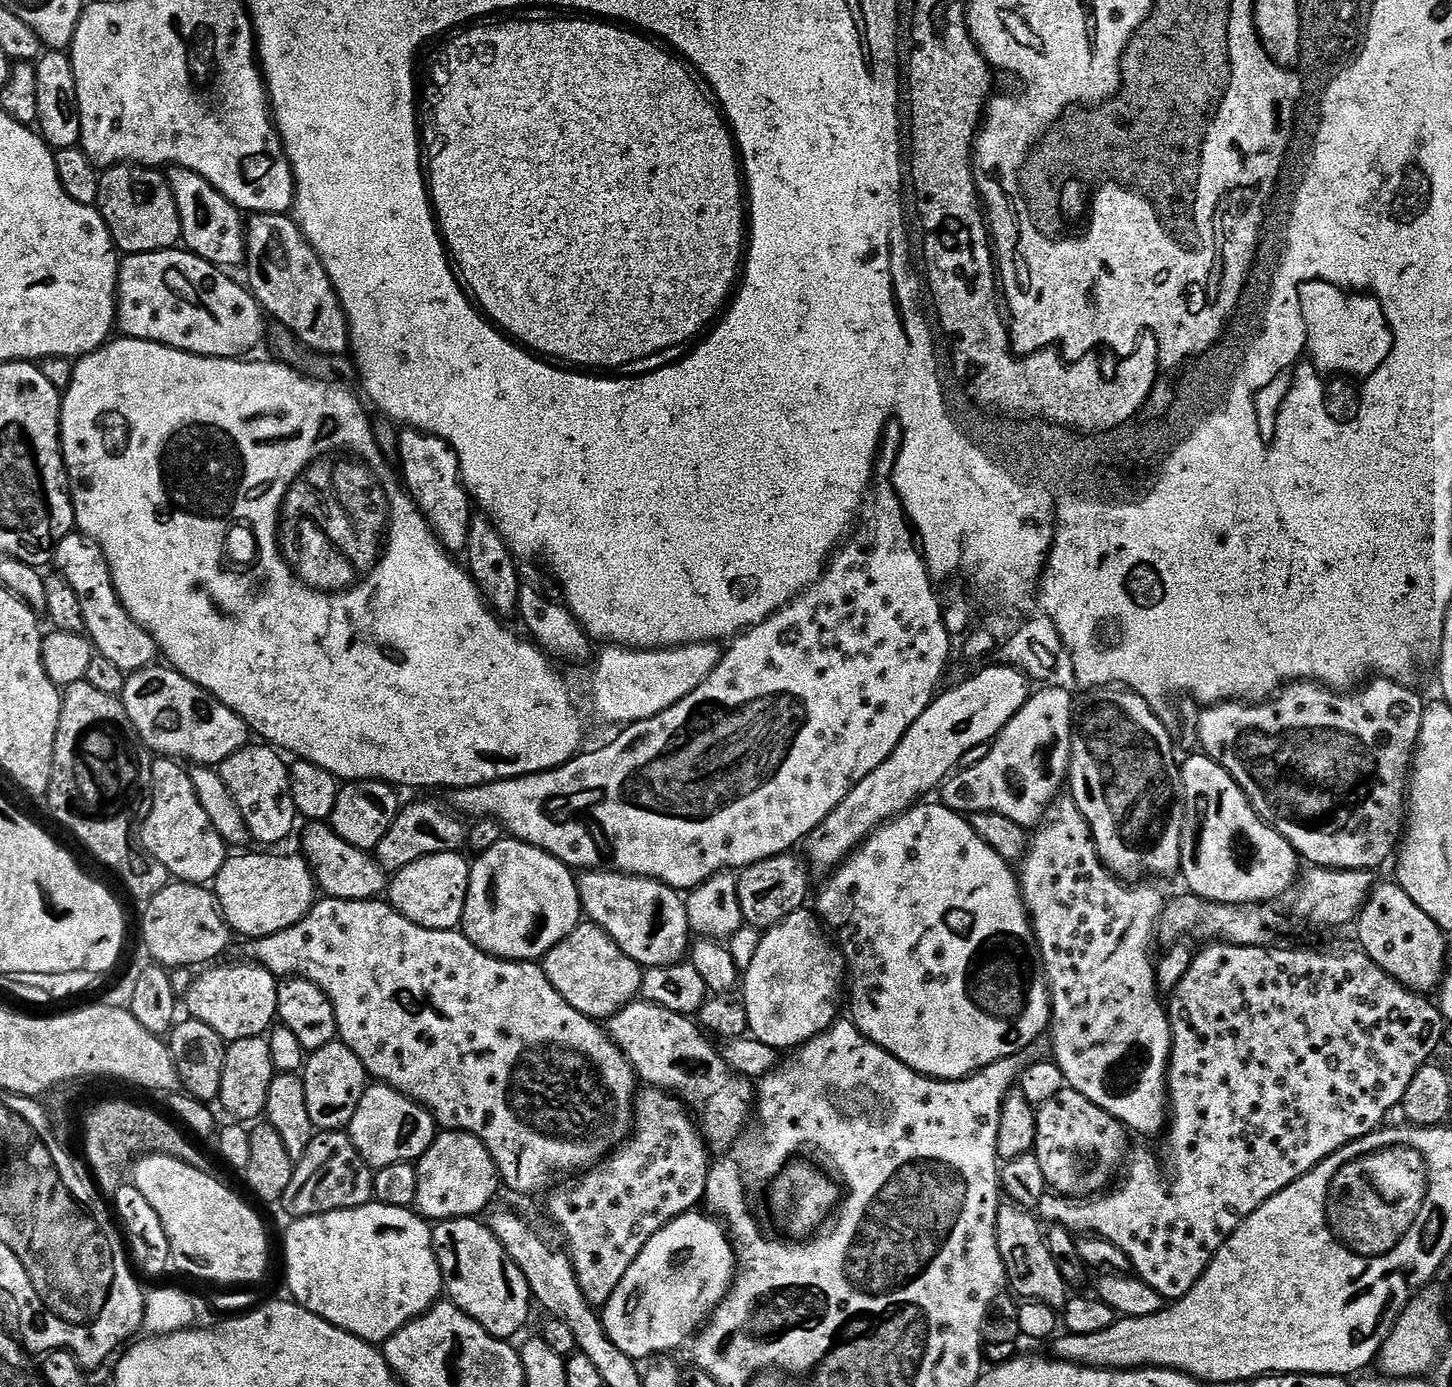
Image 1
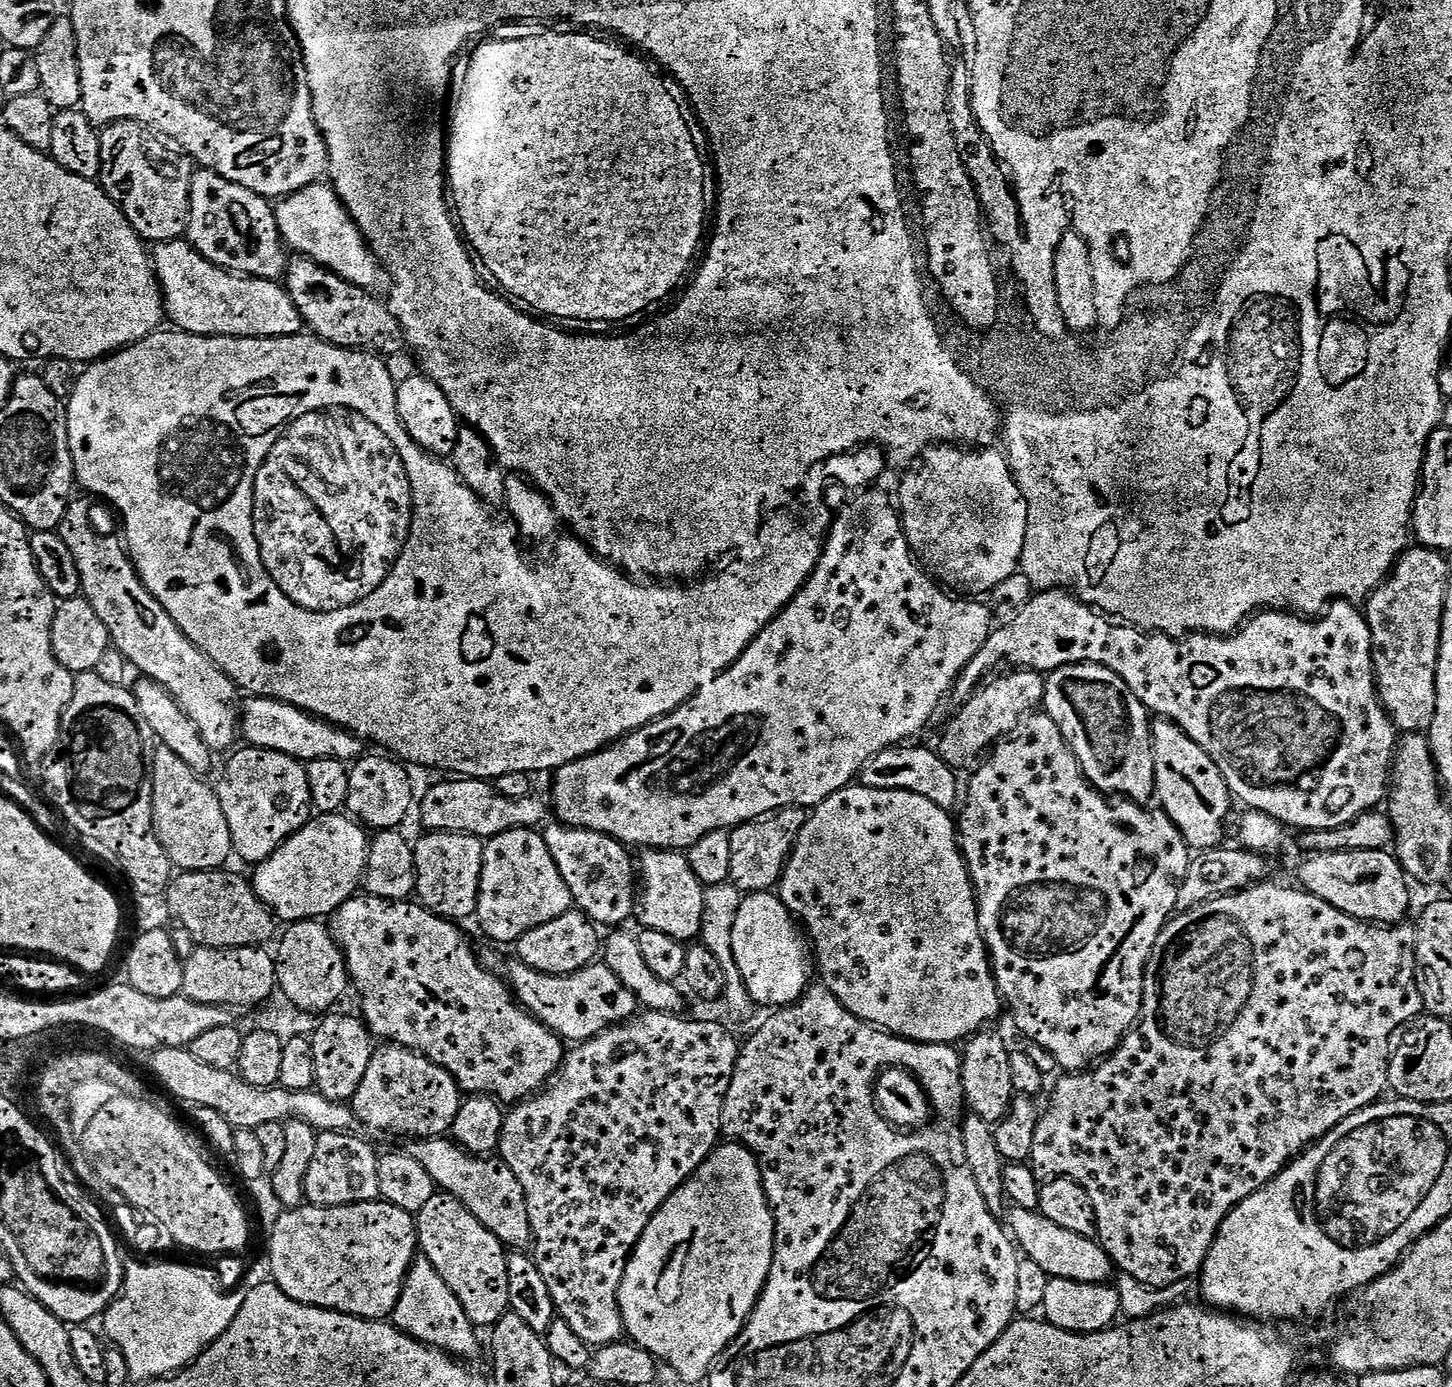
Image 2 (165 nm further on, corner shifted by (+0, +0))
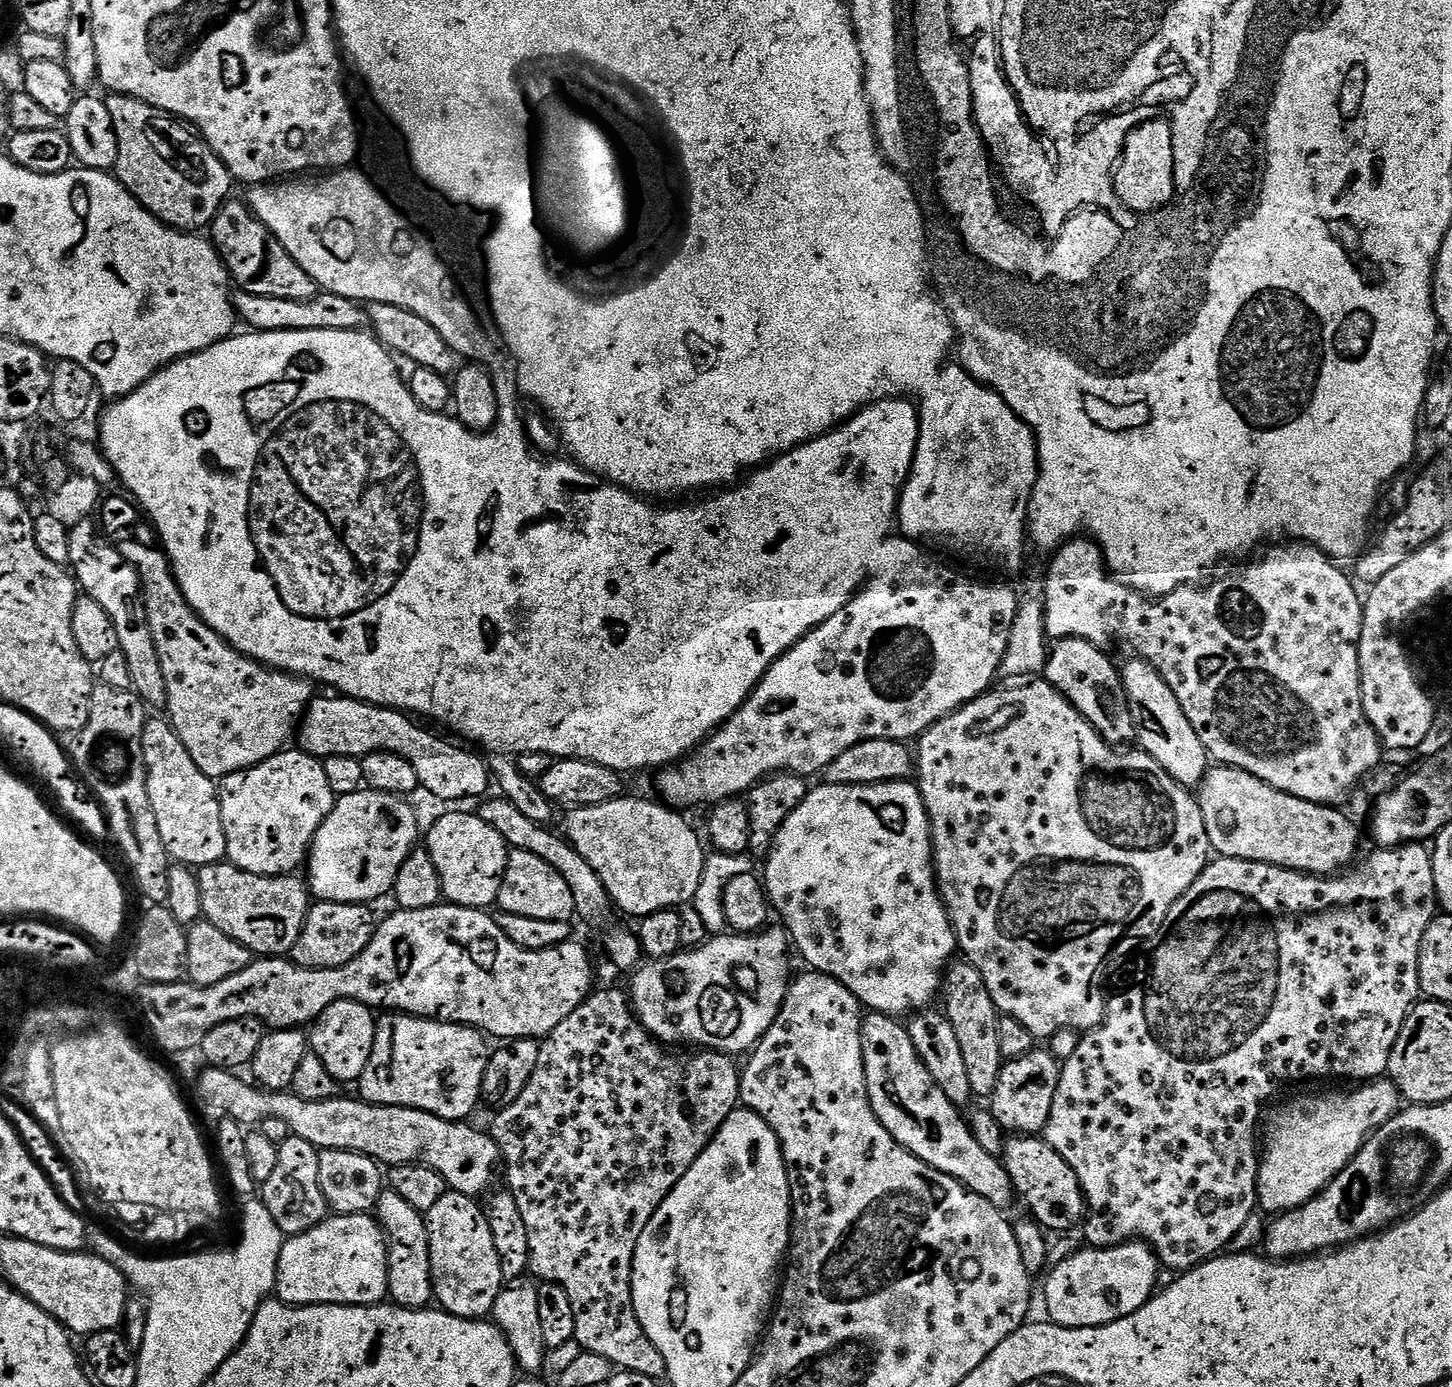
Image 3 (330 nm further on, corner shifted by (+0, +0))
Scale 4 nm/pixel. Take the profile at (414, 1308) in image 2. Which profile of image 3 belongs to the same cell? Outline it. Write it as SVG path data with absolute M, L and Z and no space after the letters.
M385 1190L374 1213L388 1241L388 1295L397 1308L426 1308L433 1303L430 1242L425 1213L414 1210L401 1195Z

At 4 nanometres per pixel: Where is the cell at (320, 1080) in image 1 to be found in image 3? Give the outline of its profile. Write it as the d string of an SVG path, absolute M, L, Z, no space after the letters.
M353 1000L334 1002L316 1019L310 1028L311 1055L322 1058L322 1066L330 1070L335 1080L341 1082L359 1081L366 1070L366 1062L370 1062L370 1054L374 1050L376 1037L376 1021L373 1009Z

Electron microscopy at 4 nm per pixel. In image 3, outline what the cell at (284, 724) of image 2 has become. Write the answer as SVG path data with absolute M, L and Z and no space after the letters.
M328 694L313 699L304 711L298 725L298 740L300 736L299 751L308 752L311 756L323 758L325 756L354 756L363 758L375 752L390 752L406 758L410 766L418 774L418 782L423 791L428 791L430 795L437 796L440 800L468 800L471 796L483 797L490 785L490 764L479 751L471 747L459 748L456 744L451 744L448 740L443 740L440 736L435 736L432 732L427 732L420 723L411 715L395 708L385 708L379 704L368 704L365 700L354 700L350 696L343 694Z

